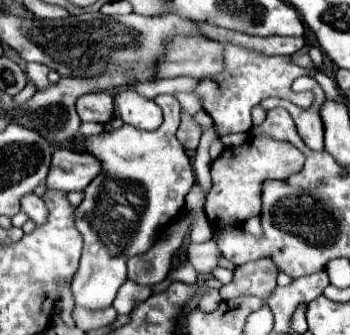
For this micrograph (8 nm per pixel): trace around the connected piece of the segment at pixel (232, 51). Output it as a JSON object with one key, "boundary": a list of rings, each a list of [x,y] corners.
{"boundary":[[[225,46],[225,70],[217,76],[203,78],[197,86],[197,96],[203,102],[203,110],[213,118],[221,136],[231,132],[251,130],[251,110],[265,98],[289,98],[291,84],[299,76],[313,76],[315,68],[295,66],[287,56],[261,56],[239,46]]]}

